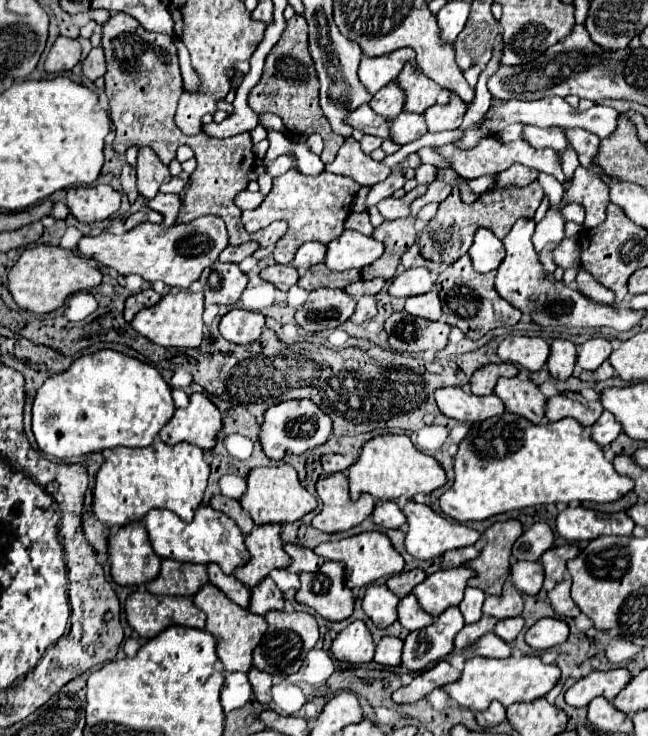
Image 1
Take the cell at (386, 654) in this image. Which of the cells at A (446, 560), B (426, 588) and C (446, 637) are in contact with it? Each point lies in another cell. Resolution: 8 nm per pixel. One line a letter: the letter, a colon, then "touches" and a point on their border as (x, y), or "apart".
A: apart
B: apart
C: touches (400, 652)

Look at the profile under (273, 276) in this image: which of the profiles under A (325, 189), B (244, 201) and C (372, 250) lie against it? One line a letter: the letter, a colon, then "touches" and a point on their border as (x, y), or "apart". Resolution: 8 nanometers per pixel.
A: touches (283, 263)
B: apart
C: apart

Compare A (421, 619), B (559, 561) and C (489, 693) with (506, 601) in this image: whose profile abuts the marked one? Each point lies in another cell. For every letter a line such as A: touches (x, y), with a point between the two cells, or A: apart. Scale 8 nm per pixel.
A: apart
B: apart
C: apart

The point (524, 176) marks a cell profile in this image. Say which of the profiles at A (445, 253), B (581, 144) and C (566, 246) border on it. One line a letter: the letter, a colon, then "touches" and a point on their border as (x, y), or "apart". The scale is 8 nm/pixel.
A: touches (516, 185)
B: apart
C: apart

